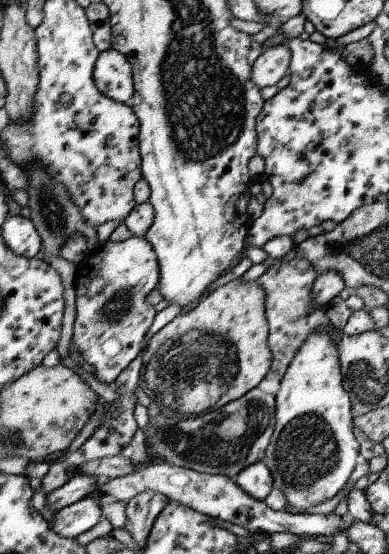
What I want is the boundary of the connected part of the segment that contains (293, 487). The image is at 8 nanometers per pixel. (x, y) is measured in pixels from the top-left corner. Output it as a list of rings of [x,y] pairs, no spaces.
[[[333,327],[326,333],[317,329],[308,335],[292,357],[275,393],[274,424],[262,460],[270,471],[271,488],[280,490],[287,508],[295,512],[302,512],[336,496],[358,462],[358,442],[352,434],[351,400],[342,388],[337,345],[333,342],[337,332]]]

